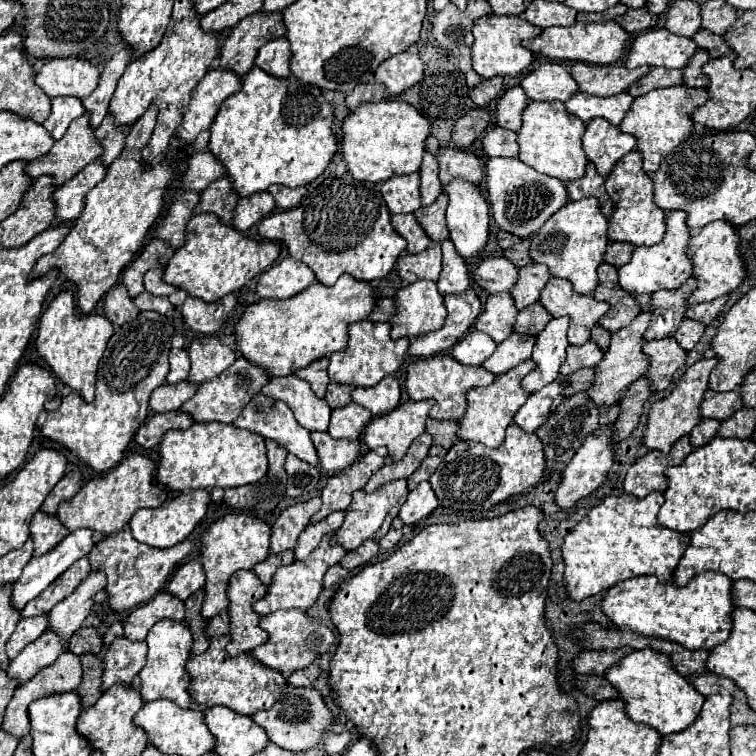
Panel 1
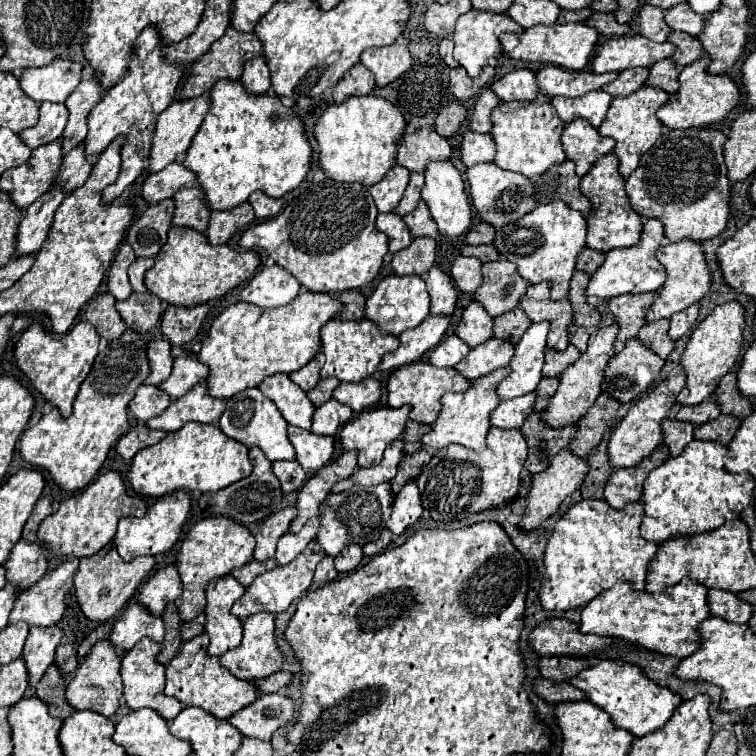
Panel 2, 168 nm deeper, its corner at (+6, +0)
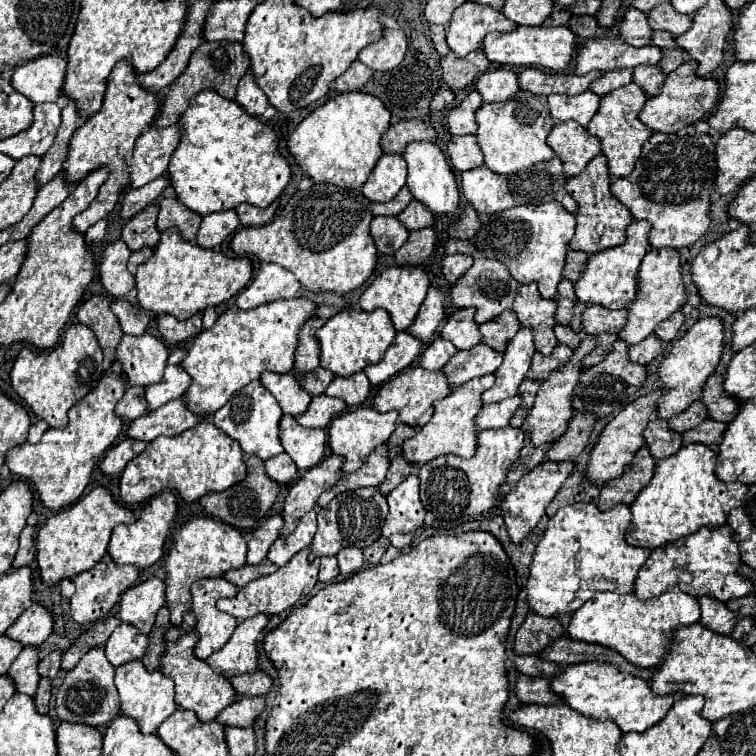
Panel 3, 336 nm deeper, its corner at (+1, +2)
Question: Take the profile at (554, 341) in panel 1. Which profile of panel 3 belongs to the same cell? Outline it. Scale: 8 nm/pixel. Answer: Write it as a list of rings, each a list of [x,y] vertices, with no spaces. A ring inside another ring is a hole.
[[[520,329],[504,351],[504,363],[496,369],[496,383],[482,395],[484,403],[496,403],[518,395],[534,357],[534,331]]]

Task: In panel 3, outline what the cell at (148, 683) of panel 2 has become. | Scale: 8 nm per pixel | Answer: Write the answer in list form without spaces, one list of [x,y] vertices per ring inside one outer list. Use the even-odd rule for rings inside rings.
[[[140,659],[116,669],[116,687],[120,693],[122,713],[136,719],[142,733],[154,733],[158,725],[178,709],[174,701],[174,681],[158,671],[150,673]]]

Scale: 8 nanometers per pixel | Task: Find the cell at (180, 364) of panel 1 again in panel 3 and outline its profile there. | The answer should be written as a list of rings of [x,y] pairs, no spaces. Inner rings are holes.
[[[124,335],[118,349],[116,359],[122,363],[130,385],[152,385],[162,379],[168,361],[168,349],[162,339],[154,335]]]

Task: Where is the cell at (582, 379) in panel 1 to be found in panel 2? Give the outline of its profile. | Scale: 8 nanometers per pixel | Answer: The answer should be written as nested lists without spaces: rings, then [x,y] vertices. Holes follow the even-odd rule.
[[[543,377],[541,379],[541,383],[535,389],[537,391],[537,399],[535,399],[533,411],[543,411],[545,409],[545,403],[549,403],[549,399],[557,391],[557,383],[559,383],[559,377]]]

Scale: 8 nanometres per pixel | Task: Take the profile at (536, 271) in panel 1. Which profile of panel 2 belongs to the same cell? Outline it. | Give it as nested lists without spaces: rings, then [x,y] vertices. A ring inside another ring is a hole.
[[[489,261],[481,267],[483,281],[471,295],[473,301],[481,303],[491,317],[503,315],[517,307],[517,299],[525,293],[529,283],[517,275],[517,269],[509,261]]]

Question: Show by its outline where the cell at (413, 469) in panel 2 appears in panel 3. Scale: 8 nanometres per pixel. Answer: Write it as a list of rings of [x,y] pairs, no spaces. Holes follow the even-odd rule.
[[[396,457],[396,459],[392,459],[388,477],[382,481],[380,491],[382,491],[384,495],[388,495],[388,493],[390,493],[394,487],[398,487],[400,481],[406,479],[406,475],[410,475],[412,471],[414,471],[414,463],[408,463],[404,457]]]

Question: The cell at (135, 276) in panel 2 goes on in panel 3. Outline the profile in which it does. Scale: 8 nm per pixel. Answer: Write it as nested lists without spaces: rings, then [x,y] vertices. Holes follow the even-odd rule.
[[[144,247],[144,249],[136,251],[136,253],[132,253],[132,257],[128,259],[128,271],[130,271],[132,275],[136,275],[136,269],[138,269],[138,265],[146,263],[150,257],[152,257],[152,249],[150,249],[150,247]]]

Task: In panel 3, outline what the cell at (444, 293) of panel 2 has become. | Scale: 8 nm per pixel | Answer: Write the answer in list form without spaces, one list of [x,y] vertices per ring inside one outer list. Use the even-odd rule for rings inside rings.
[[[430,287],[426,301],[422,303],[422,309],[414,321],[414,325],[410,325],[408,333],[412,333],[414,337],[420,337],[422,341],[430,341],[432,335],[436,333],[436,329],[440,327],[440,323],[446,319],[446,293],[440,287]]]

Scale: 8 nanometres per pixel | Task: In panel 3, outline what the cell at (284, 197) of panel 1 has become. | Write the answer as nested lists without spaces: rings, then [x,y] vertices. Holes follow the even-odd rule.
[[[242,203],[236,207],[236,213],[238,213],[242,225],[266,225],[266,223],[270,223],[270,219],[274,219],[276,209],[278,209],[278,203],[272,203],[266,209],[258,209],[256,205]]]

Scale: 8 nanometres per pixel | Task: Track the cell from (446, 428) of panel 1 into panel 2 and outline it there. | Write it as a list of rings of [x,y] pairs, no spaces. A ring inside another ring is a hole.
[[[415,421],[405,423],[405,429],[403,429],[401,437],[399,437],[405,443],[403,453],[415,453],[415,451],[419,451],[421,449],[421,435],[425,435],[425,431],[429,431],[429,425],[415,423]]]

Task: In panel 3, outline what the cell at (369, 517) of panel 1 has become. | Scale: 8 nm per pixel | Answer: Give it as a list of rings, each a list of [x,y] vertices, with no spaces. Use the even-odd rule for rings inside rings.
[[[364,487],[338,493],[326,507],[318,511],[318,531],[312,541],[312,553],[322,557],[322,555],[336,555],[344,547],[364,549],[372,545],[380,537],[386,513],[388,513],[386,495],[382,495],[378,487]]]

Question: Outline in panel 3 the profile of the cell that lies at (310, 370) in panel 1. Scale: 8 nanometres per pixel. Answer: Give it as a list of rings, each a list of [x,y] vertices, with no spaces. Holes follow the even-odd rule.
[[[312,317],[304,323],[300,329],[300,339],[298,339],[298,349],[296,349],[296,373],[312,373],[314,369],[320,367],[320,345],[316,339],[316,331],[324,325],[326,321],[320,317]]]

